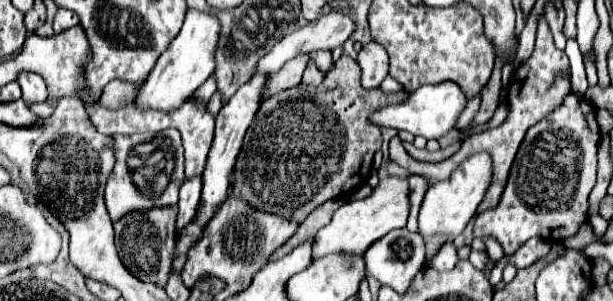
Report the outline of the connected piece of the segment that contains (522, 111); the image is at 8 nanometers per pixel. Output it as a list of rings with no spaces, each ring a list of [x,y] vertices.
[[[538,17],[538,31],[536,31],[536,45],[534,45],[534,51],[530,55],[530,59],[526,59],[520,67],[514,69],[512,73],[512,81],[508,85],[508,117],[504,119],[504,123],[500,127],[494,127],[494,129],[486,129],[482,133],[474,133],[470,135],[468,139],[464,139],[460,151],[444,161],[438,161],[438,163],[424,163],[424,161],[416,161],[414,157],[410,157],[406,153],[406,149],[402,147],[402,141],[400,137],[392,137],[390,139],[390,159],[396,161],[400,167],[408,169],[410,173],[416,173],[416,175],[422,175],[430,181],[442,181],[442,179],[448,179],[450,173],[462,163],[466,161],[470,155],[474,153],[480,153],[480,151],[486,151],[490,157],[492,157],[492,185],[488,187],[488,193],[484,197],[484,201],[480,203],[478,207],[478,213],[482,213],[484,209],[490,209],[498,203],[502,191],[504,191],[504,185],[506,185],[506,179],[508,179],[508,171],[510,171],[510,165],[514,161],[516,151],[518,151],[526,131],[536,125],[538,121],[542,121],[548,113],[552,113],[558,105],[562,105],[564,97],[568,93],[572,93],[572,83],[570,83],[570,77],[566,75],[570,71],[570,63],[568,63],[568,57],[564,51],[556,49],[554,45],[554,39],[552,39],[552,33],[548,29],[548,23],[544,17]]]

